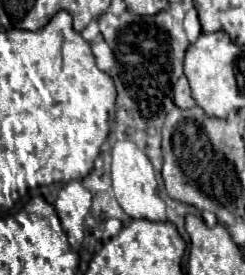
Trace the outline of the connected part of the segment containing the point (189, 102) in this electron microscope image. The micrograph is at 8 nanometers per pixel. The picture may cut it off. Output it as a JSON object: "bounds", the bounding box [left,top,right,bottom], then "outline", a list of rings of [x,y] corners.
{"bounds":[173,76,195,110],"outline":[[[181,76],[177,80],[177,84],[173,86],[173,94],[175,94],[175,104],[183,110],[187,108],[193,108],[195,106],[195,100],[191,98],[191,90],[189,90],[189,82],[185,76]]]}

